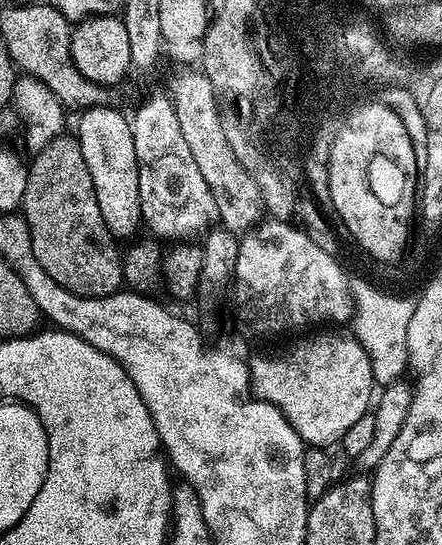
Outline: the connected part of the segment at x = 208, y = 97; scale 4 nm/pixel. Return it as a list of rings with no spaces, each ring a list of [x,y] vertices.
[[[202,70],[175,72],[168,78],[165,92],[175,107],[182,137],[190,147],[190,153],[193,154],[198,169],[204,175],[205,182],[210,186],[216,217],[222,227],[236,234],[253,228],[263,216],[265,205],[262,192],[255,177],[248,174],[241,163],[237,162],[237,157],[233,154],[228,139],[225,138],[213,84]]]

